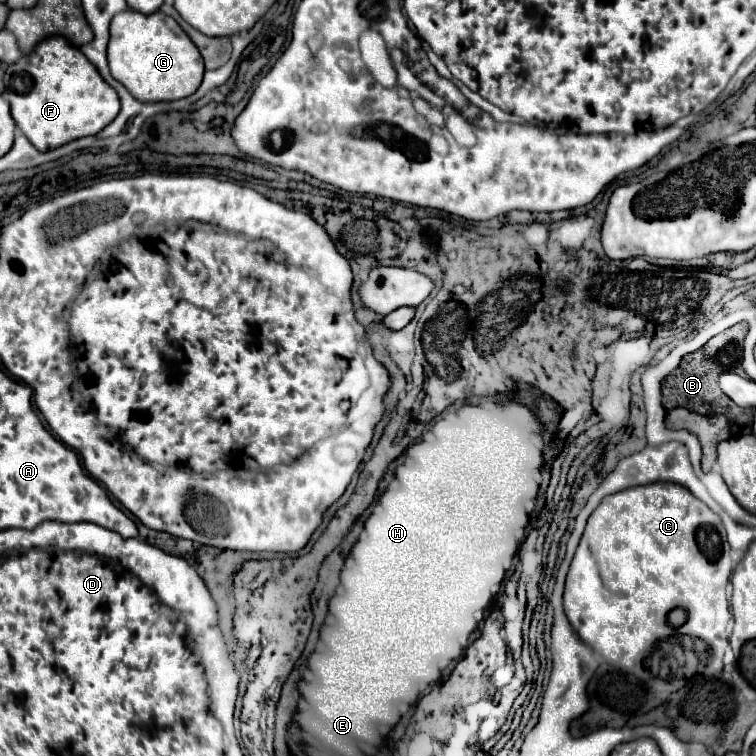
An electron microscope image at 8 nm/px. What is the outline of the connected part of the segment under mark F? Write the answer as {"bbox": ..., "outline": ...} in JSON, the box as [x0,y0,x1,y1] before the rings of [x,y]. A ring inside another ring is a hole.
{"bbox":[3,38,117,152],"outline":[[[47,38],[39,42],[33,54],[23,56],[5,72],[3,96],[11,104],[11,114],[29,142],[45,152],[71,140],[99,134],[117,114],[117,92],[97,74],[97,68],[65,38]]]}

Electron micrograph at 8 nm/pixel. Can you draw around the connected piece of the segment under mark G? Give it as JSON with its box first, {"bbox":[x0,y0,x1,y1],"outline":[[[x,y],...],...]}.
{"bbox":[107,10,205,102],"outline":[[[125,10],[111,22],[111,40],[107,48],[111,74],[121,82],[139,102],[173,102],[191,96],[205,74],[205,64],[197,46],[167,14],[139,14]]]}

